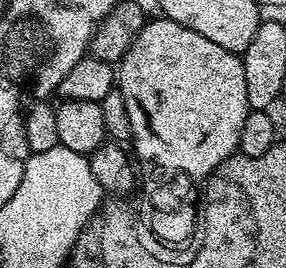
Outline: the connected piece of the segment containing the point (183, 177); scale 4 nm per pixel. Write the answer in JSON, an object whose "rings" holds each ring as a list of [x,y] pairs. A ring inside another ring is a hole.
{"rings":[[[158,16],[158,21],[153,19],[146,20],[143,31],[139,31],[139,35],[135,39],[135,43],[131,43],[131,47],[127,51],[127,55],[120,61],[115,69],[115,85],[121,90],[123,99],[127,99],[127,113],[131,115],[131,146],[137,152],[137,157],[141,160],[141,169],[139,167],[140,176],[145,176],[145,190],[143,195],[151,202],[152,219],[154,220],[154,228],[157,232],[164,234],[165,238],[172,238],[178,241],[183,234],[189,233],[192,229],[189,221],[192,216],[192,209],[189,209],[193,202],[194,187],[204,186],[218,167],[226,164],[230,160],[232,153],[238,152],[237,144],[239,143],[239,135],[243,131],[243,119],[247,119],[247,115],[251,112],[247,103],[247,79],[243,79],[243,63],[240,56],[231,51],[227,51],[223,47],[219,47],[219,43],[211,43],[211,39],[203,39],[203,35],[199,35],[199,31],[191,31],[187,27],[183,27],[179,23],[170,21],[168,17]]]}

